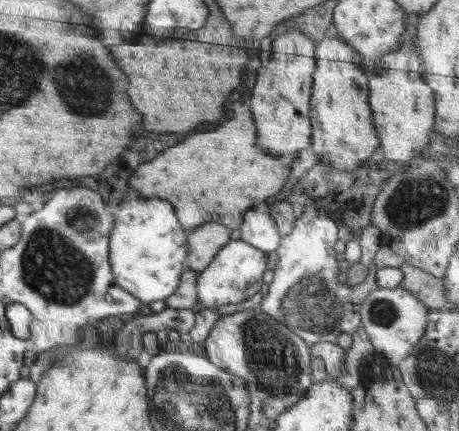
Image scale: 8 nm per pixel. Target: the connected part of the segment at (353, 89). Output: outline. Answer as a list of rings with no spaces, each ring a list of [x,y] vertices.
[[[327,36],[316,48],[316,69],[312,76],[312,93],[309,104],[309,119],[312,126],[312,141],[309,146],[320,158],[322,164],[328,164],[337,170],[355,170],[359,164],[375,152],[380,146],[379,137],[373,124],[373,114],[369,105],[370,78],[358,63],[358,52],[355,54],[351,46],[343,43],[335,36]]]

